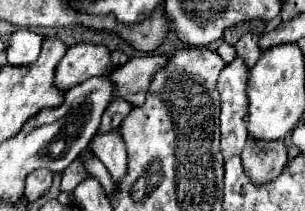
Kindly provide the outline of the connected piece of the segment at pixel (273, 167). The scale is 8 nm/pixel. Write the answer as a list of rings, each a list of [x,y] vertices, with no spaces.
[[[249,143],[243,149],[243,169],[255,185],[265,185],[275,181],[287,163],[287,147],[275,143],[267,151],[257,151]]]

